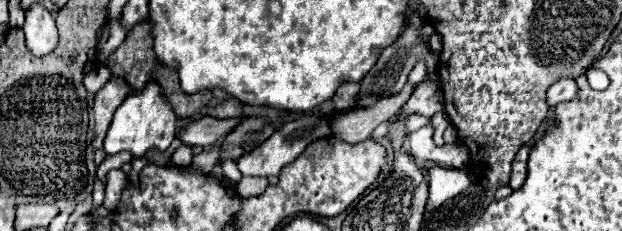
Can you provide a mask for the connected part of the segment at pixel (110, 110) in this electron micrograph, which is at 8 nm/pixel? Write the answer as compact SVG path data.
M112 77L96 93L96 99L94 99L94 121L96 121L96 125L94 125L94 139L92 139L94 149L102 149L104 137L106 137L110 123L112 123L112 117L114 117L116 109L124 103L128 93L130 93L130 87L120 77Z

